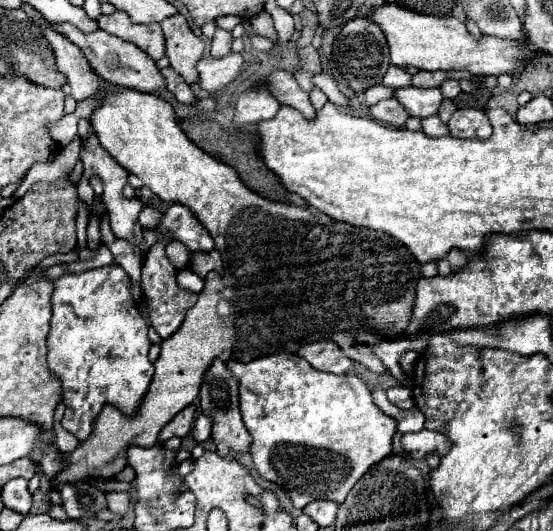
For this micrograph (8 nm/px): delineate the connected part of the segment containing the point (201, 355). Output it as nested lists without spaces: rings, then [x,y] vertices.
[[[104,90],[100,96],[106,100],[90,116],[100,144],[120,166],[138,176],[160,200],[170,204],[178,202],[192,210],[198,222],[204,224],[204,228],[214,238],[216,250],[224,260],[224,272],[206,276],[206,286],[200,292],[198,302],[188,310],[184,324],[174,336],[162,342],[160,358],[154,362],[156,378],[138,414],[128,418],[118,408],[104,406],[94,422],[94,432],[88,442],[80,442],[72,454],[64,454],[68,468],[60,472],[58,482],[78,482],[88,476],[112,478],[126,466],[128,446],[154,446],[160,430],[182,408],[198,398],[202,376],[212,366],[214,358],[224,358],[224,362],[248,362],[260,356],[298,352],[304,344],[326,340],[336,332],[374,330],[390,340],[400,338],[410,322],[416,300],[416,284],[422,278],[420,262],[402,242],[390,234],[336,222],[310,206],[298,208],[294,204],[266,200],[252,192],[248,186],[244,186],[232,166],[218,162],[188,140],[176,120],[172,106],[166,100],[138,90]]]

